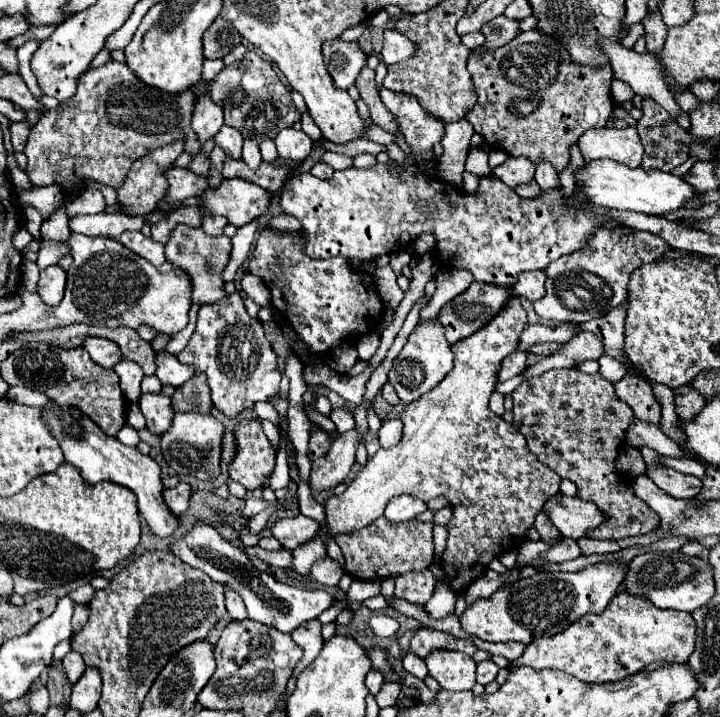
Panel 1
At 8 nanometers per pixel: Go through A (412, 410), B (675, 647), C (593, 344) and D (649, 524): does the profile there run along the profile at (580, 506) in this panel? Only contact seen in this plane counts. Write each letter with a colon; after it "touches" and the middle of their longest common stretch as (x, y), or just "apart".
A: touches (547, 499)
B: apart
C: apart
D: touches (597, 508)

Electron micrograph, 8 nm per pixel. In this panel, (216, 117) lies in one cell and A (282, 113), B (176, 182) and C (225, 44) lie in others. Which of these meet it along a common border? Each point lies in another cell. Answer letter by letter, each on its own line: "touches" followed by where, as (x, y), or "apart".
A: touches (216, 104)
B: apart
C: apart

